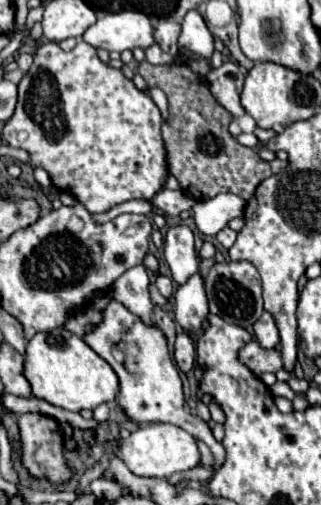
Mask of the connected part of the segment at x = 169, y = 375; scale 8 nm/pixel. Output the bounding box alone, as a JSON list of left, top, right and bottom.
[84,300,226,468]

